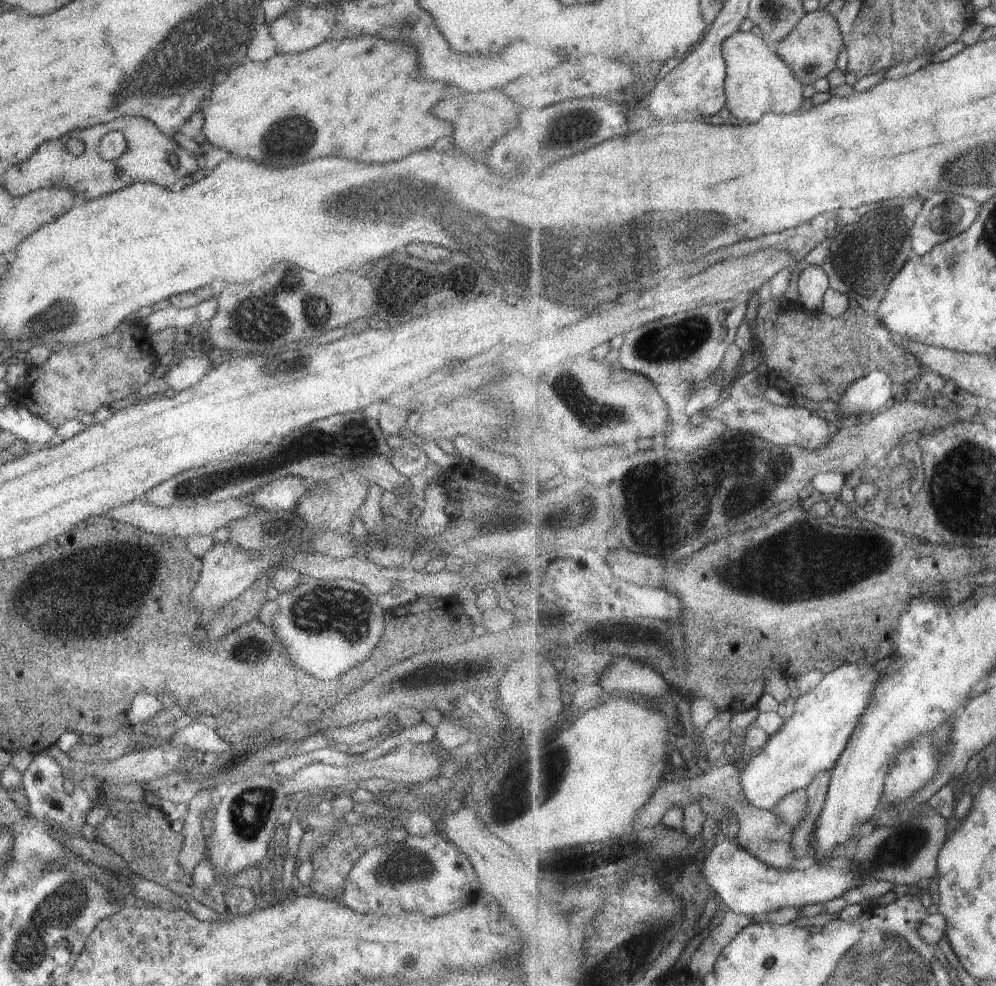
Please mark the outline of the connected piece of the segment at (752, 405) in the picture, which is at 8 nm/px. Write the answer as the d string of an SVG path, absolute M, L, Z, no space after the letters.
M762 367L735 379L727 399L718 408L704 412L700 418L722 420L732 430L742 430L777 445L798 444L812 452L830 444L833 437L830 424L816 412L800 406L779 406L766 398L765 374Z

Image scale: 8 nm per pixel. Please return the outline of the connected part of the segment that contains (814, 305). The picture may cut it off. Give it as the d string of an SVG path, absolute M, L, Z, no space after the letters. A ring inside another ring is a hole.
M806 264L802 269L802 280L799 289L802 290L802 302L805 310L818 313L824 306L824 296L830 290L831 278L823 266Z

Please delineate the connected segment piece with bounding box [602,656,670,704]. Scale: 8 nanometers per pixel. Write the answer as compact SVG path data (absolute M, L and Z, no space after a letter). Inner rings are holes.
M615 656L608 658L608 660L614 664L614 666L608 666L608 672L604 674L602 678L602 686L608 690L608 692L636 692L636 694L644 694L649 698L660 698L660 704L662 700L668 700L668 682L652 668L648 666L642 666L639 661L635 661L628 656Z

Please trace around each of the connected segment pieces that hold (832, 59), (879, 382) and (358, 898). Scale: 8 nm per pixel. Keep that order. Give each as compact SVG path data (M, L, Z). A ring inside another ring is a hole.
M818 8L807 13L802 22L796 26L796 30L786 40L782 40L779 55L792 67L796 78L799 78L804 86L814 86L818 80L830 76L838 68L838 58L844 52L844 44L846 40L838 18L827 8Z
M872 371L866 378L855 382L848 389L844 402L837 413L842 416L856 417L862 414L881 413L892 400L894 390L894 378L884 371Z
M438 831L428 836L408 835L404 842L387 841L386 844L365 852L350 870L344 882L344 904L358 914L372 916L398 916L400 912L418 912L426 918L448 914L476 900L480 894L480 879L468 857L450 841L444 840Z

